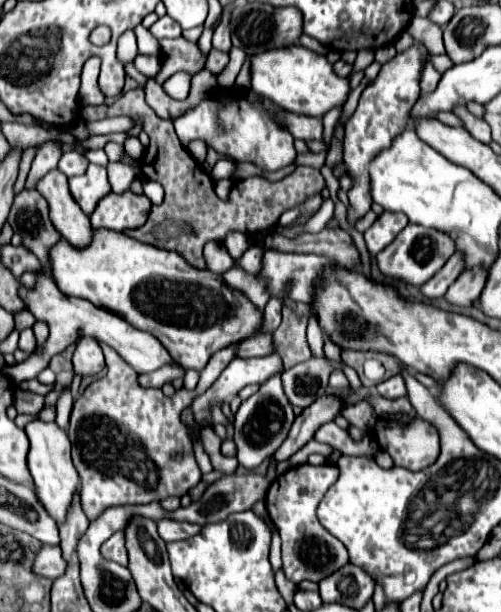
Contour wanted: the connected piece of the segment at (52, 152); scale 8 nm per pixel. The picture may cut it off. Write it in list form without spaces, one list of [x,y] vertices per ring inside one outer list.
[[[47,141],[41,145],[41,149],[37,151],[35,159],[33,159],[33,165],[31,165],[31,171],[27,175],[27,181],[25,181],[25,189],[37,189],[37,183],[57,167],[59,163],[59,157],[61,157],[61,151],[57,147],[55,141]]]

